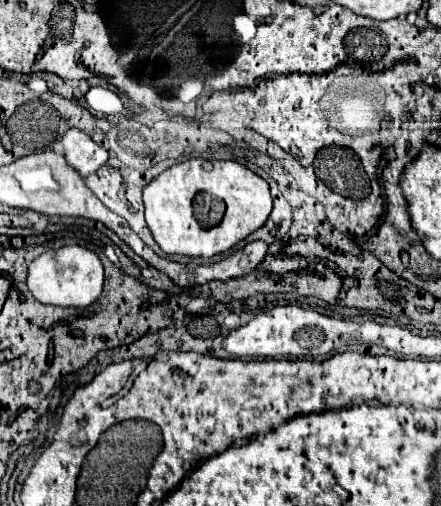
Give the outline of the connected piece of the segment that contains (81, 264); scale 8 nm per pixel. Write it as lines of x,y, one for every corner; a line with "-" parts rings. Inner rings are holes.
81,245
59,247
43,253
29,265
27,285
33,297
47,305
59,307
89,307
93,305
103,291
103,265
99,257

